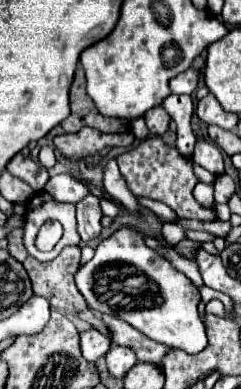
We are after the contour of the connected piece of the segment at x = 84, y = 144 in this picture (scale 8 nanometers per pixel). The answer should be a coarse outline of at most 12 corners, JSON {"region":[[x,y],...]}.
{"region":[[95,128],[63,134],[55,148],[81,160],[107,146],[131,146],[135,136]]}

